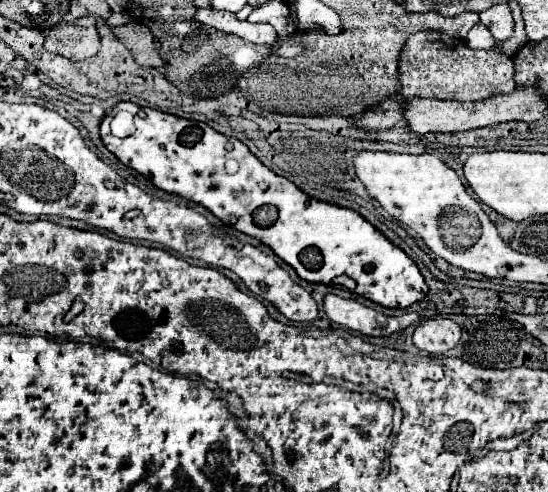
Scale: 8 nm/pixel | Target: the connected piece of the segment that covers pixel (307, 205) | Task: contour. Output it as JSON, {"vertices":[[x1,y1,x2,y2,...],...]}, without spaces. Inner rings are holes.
{"vertices":[[119,102,101,122,101,140,107,146,107,150,111,150,123,164,131,166,133,170,137,170,143,176,151,176,151,182,157,188,161,188,169,194,183,196,183,198,193,200,197,204,203,204,209,212,213,212,223,222,229,222,229,216,235,216,237,222,233,224,233,228,237,228,239,232,243,232,247,236,261,240,265,246,269,246,283,262,287,262,307,282,333,284,333,280,337,276,349,276,357,282,357,288,355,288,357,296,363,296,363,298,367,298,379,306,385,306,385,308,409,308,411,304,423,300,423,296,427,294,427,284,425,284,423,274,419,272,417,264,401,248,391,244,361,214,347,210,347,208,327,204,327,202,319,202,315,198,309,198,305,192,301,192,287,178,277,176,265,164,261,164,243,142,239,142,237,138,229,138,229,136,215,132,205,122,177,118,177,116,159,112,153,108,141,108,133,102],[121,110,127,110,135,116,137,130,135,130,135,134,127,136,127,138,111,136,111,128,109,128,113,116],[263,204,273,204,279,210,277,222,273,226,267,226,267,228,261,228,253,222,255,210,261,208]]}

